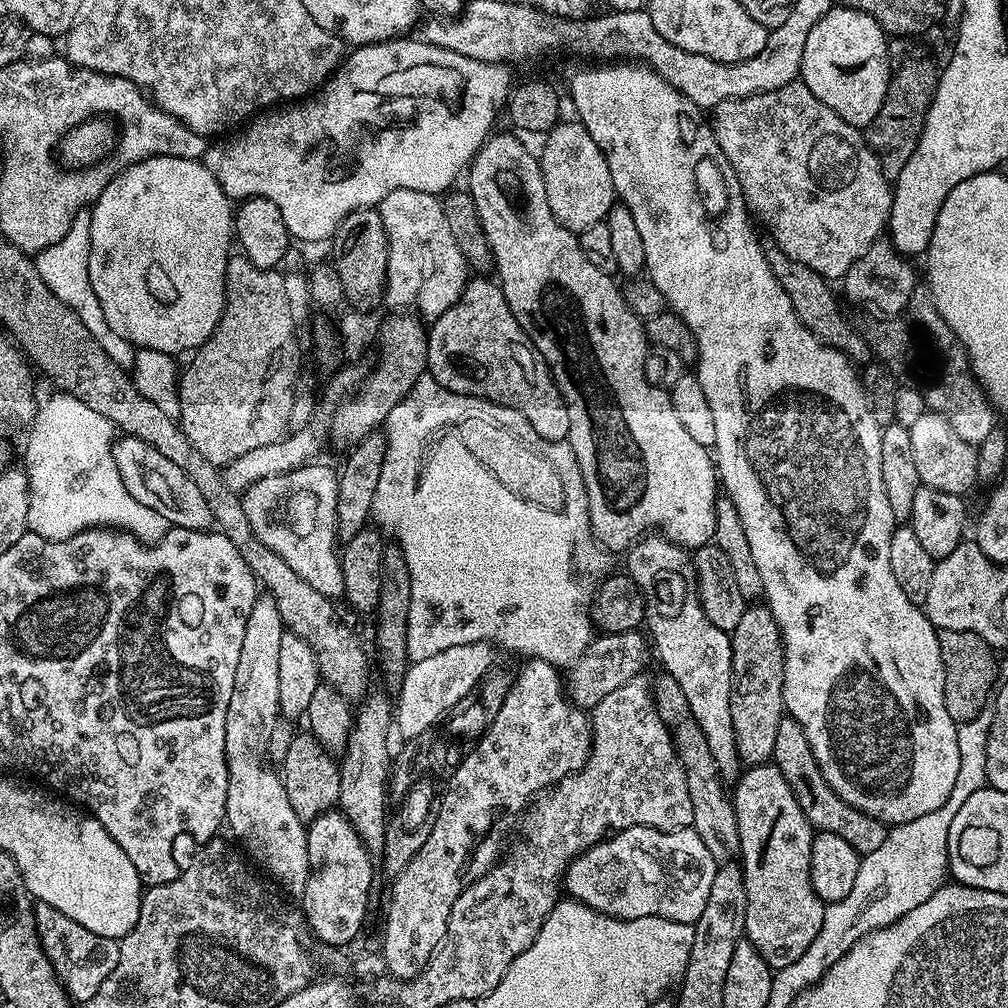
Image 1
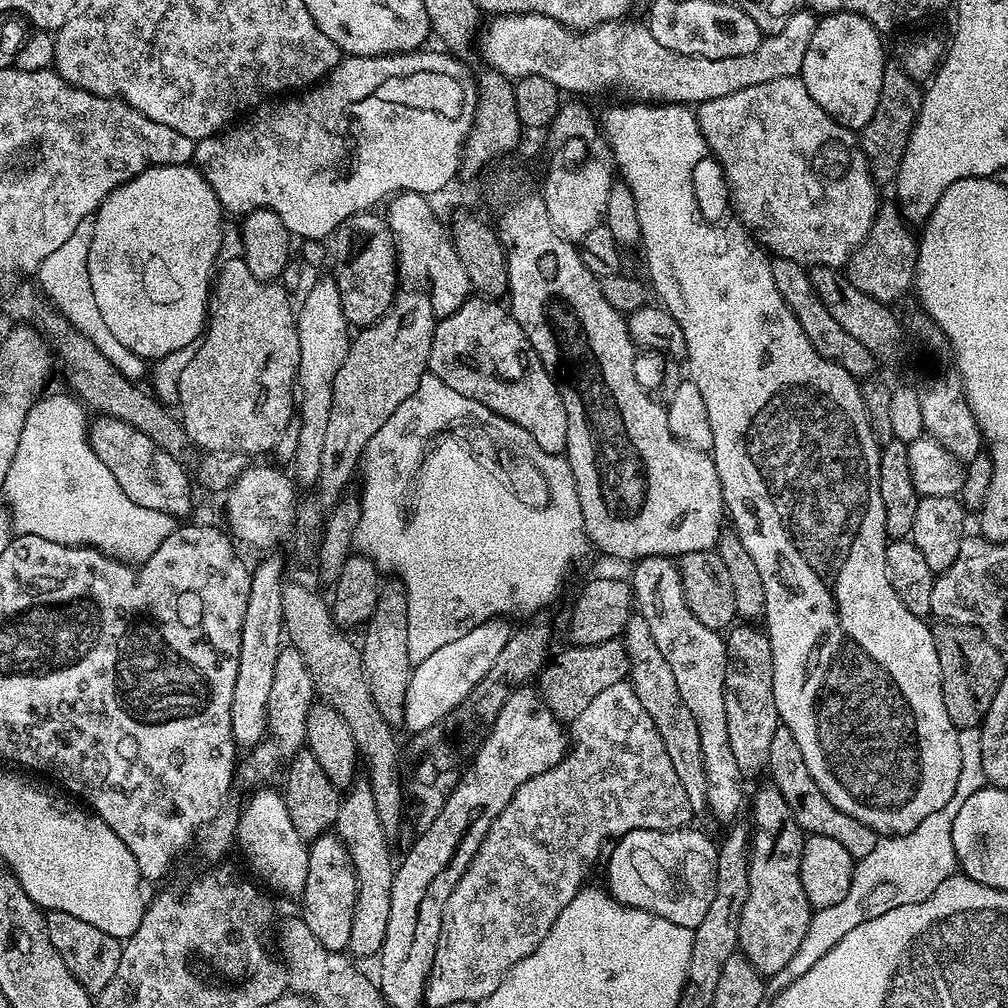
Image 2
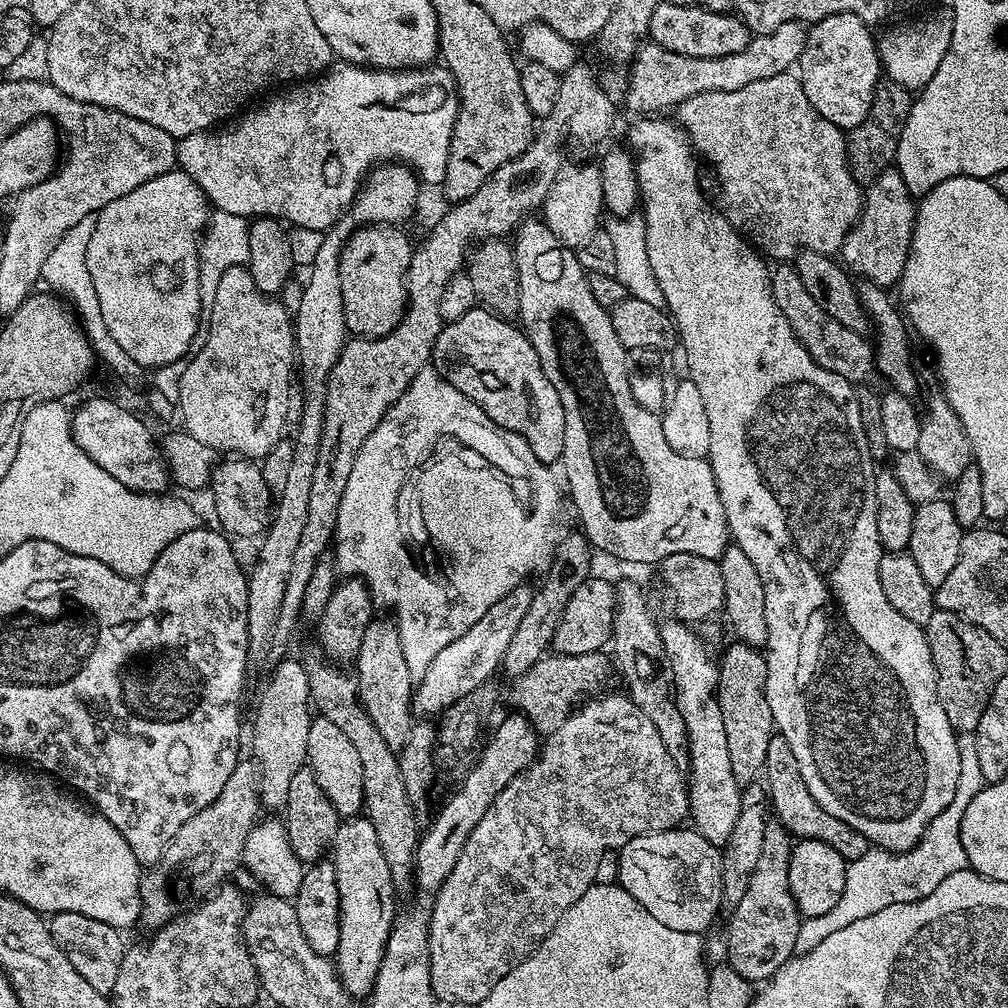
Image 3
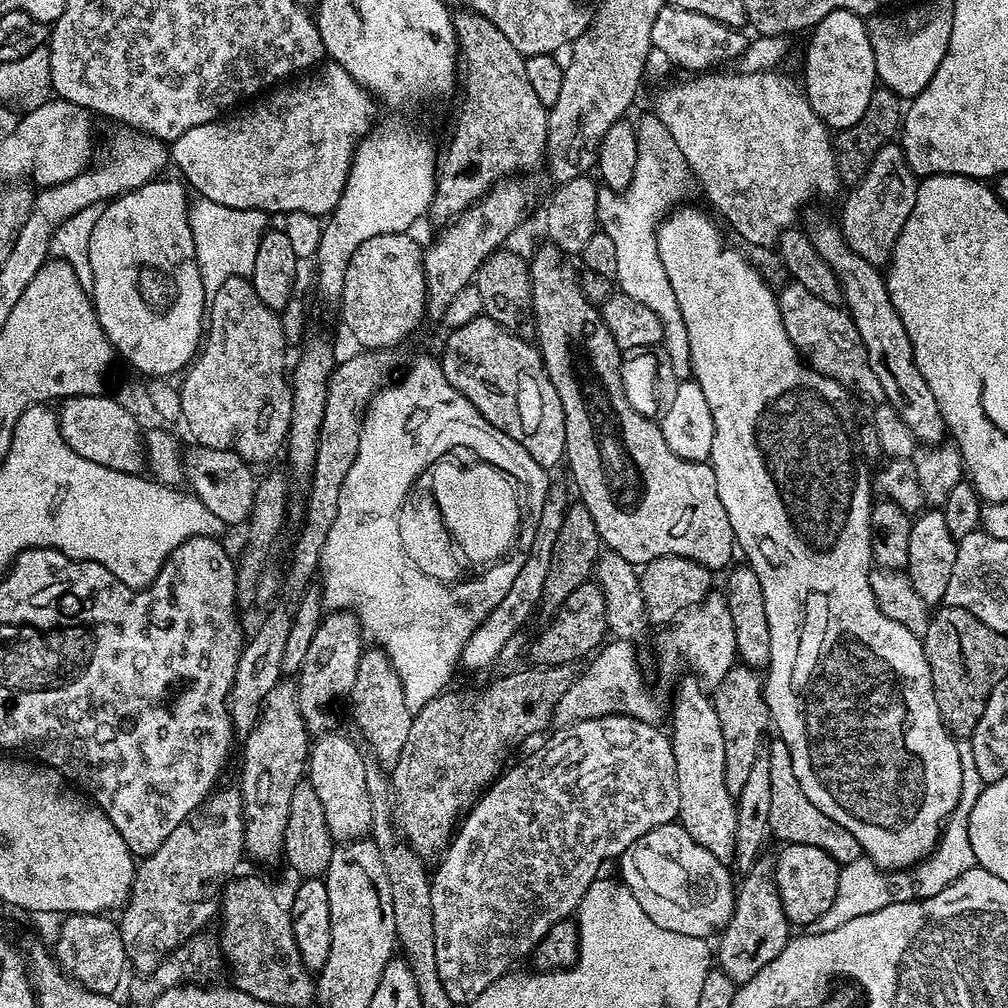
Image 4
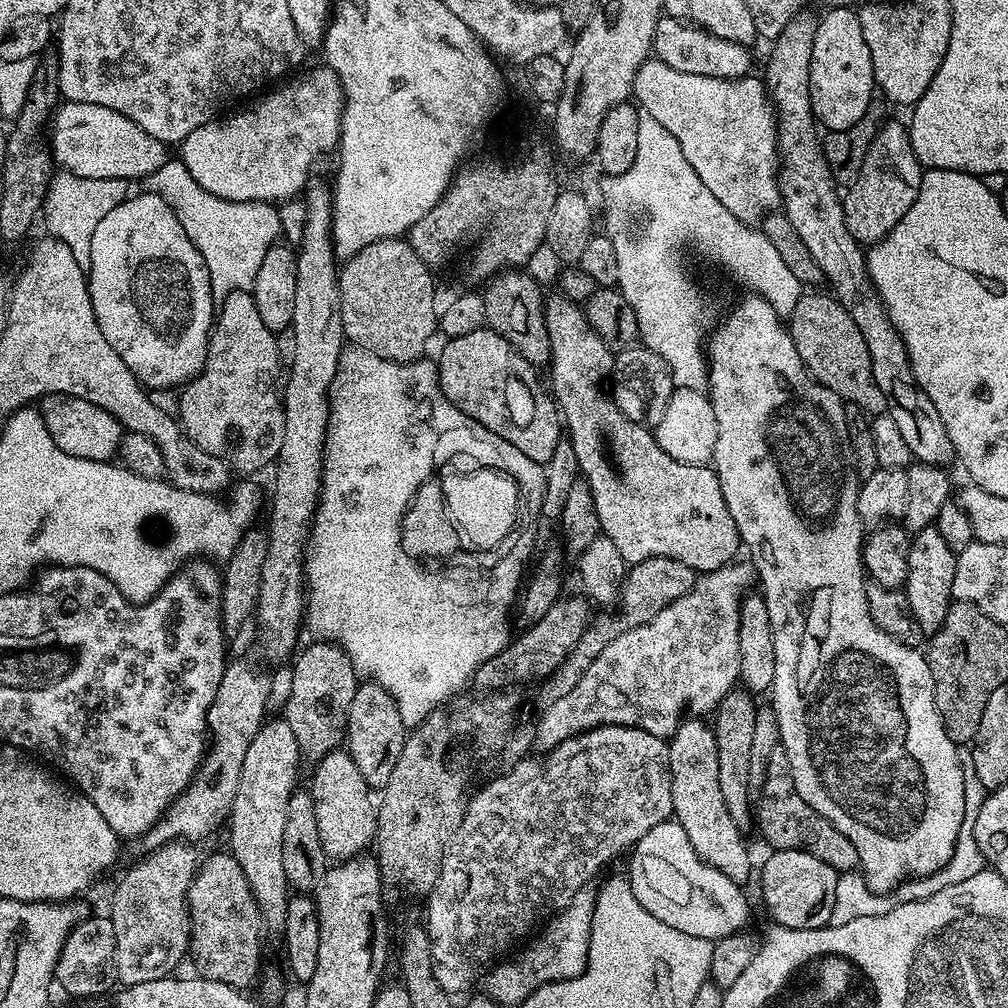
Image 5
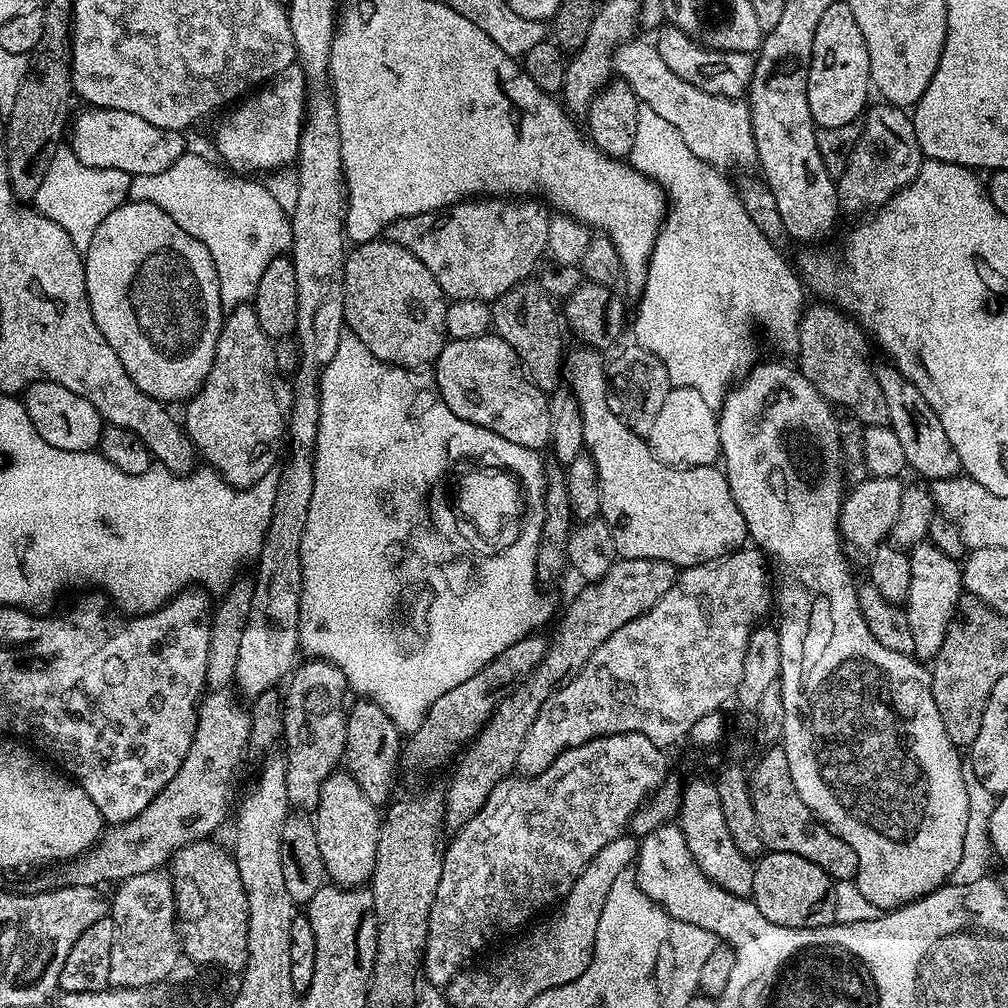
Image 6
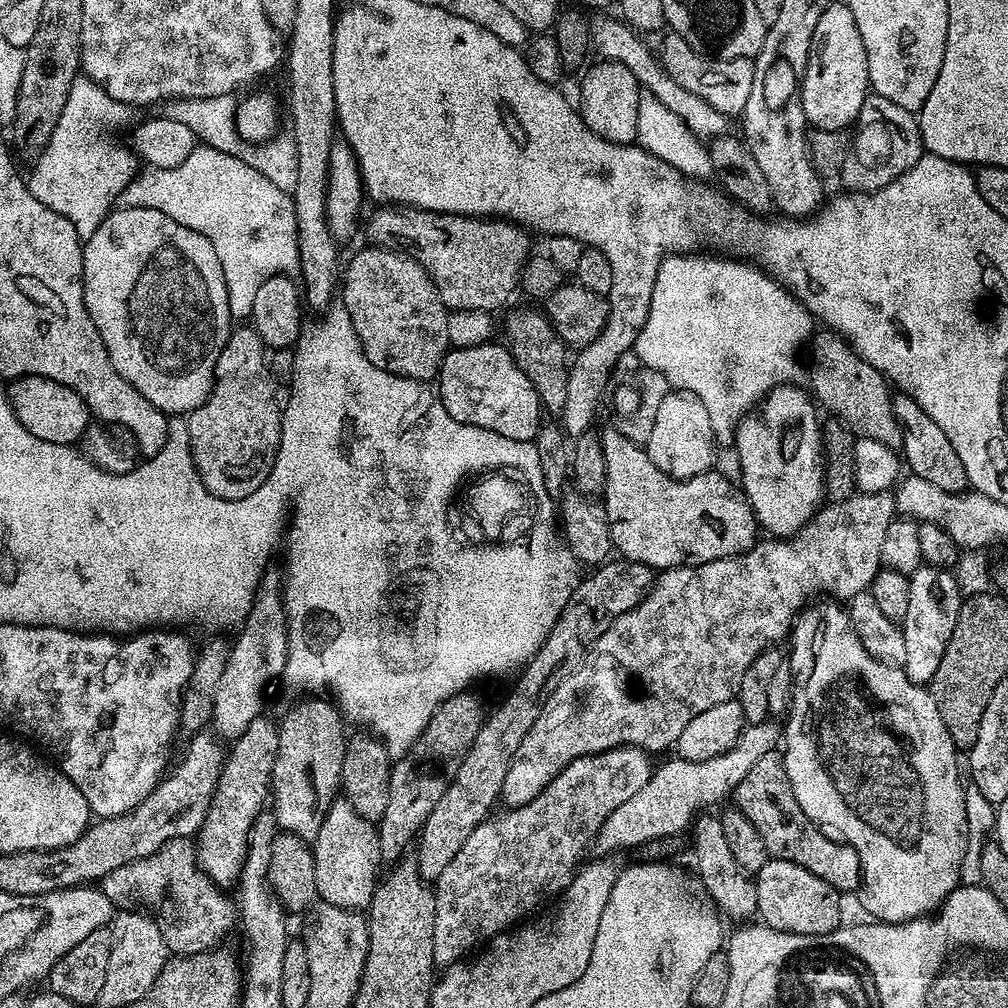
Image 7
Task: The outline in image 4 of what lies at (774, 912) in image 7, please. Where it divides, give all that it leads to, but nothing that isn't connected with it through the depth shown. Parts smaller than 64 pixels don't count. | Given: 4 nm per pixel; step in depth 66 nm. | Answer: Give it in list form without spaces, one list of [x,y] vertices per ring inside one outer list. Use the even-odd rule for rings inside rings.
[[[784,844],[780,857],[775,857],[776,885],[778,898],[782,898],[782,910],[786,914],[789,925],[804,924],[811,926],[834,906],[834,894],[838,894],[838,878],[841,865],[837,864],[826,850],[818,850],[818,846],[802,846],[801,844]]]

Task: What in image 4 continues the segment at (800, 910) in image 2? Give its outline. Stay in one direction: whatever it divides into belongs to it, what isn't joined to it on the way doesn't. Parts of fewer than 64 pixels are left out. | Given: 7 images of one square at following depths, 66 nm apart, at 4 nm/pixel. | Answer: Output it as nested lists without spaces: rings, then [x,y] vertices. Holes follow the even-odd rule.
[[[761,858],[754,862],[754,866],[739,881],[736,894],[736,905],[732,911],[732,917],[727,928],[719,933],[718,941],[714,948],[714,960],[717,960],[719,971],[725,972],[738,986],[750,982],[758,970],[762,970],[788,945],[790,939],[790,925],[786,914],[782,910],[782,898],[778,898],[778,886],[776,885],[776,866],[771,859]]]

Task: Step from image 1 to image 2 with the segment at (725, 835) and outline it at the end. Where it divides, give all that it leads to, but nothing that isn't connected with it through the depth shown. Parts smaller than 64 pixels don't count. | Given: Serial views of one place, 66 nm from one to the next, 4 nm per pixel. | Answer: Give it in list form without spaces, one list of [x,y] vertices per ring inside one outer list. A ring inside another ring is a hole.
[[[633,614],[624,627],[622,643],[628,655],[628,675],[634,694],[638,694],[638,702],[646,714],[650,714],[650,722],[658,730],[658,738],[662,738],[662,746],[666,746],[666,754],[670,754],[670,762],[678,774],[678,782],[682,782],[682,790],[686,790],[686,798],[690,798],[693,813],[709,811],[706,786],[706,766],[702,760],[702,740],[698,738],[698,722],[694,722],[694,714],[682,702],[682,694],[678,694],[678,682],[674,682],[674,670],[666,658],[662,658],[662,650],[650,634],[650,626],[646,626],[646,618]]]

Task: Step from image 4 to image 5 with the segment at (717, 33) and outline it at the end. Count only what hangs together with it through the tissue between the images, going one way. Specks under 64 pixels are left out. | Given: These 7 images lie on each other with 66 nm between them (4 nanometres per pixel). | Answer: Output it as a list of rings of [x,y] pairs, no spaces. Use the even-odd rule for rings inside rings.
[[[661,15],[658,26],[654,26],[652,52],[655,59],[666,62],[666,66],[674,66],[674,70],[682,70],[682,74],[702,74],[706,78],[736,80],[753,71],[752,56],[749,45],[730,42],[726,38],[718,38],[697,24],[679,20],[673,16]]]

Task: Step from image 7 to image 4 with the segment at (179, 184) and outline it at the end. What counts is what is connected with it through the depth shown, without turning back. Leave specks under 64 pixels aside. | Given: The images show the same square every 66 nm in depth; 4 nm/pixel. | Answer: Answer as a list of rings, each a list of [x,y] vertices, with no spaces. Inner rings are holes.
[[[203,198],[191,201],[188,225],[194,238],[196,261],[205,297],[210,298],[218,294],[218,286],[222,286],[226,278],[251,277],[254,258],[258,254],[258,242],[262,233],[269,227],[268,220],[269,217],[258,210],[234,210],[230,206],[218,206],[218,202]]]

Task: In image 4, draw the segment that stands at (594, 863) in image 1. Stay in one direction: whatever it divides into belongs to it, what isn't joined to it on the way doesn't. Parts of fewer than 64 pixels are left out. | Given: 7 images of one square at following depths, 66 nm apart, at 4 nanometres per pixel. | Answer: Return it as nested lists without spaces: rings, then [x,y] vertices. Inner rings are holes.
[[[680,823],[663,824],[650,830],[650,834],[642,834],[638,842],[618,857],[619,864],[619,879],[662,930],[692,924],[691,935],[712,938],[727,928],[736,905],[733,873],[729,865],[714,858],[706,846],[698,846]]]

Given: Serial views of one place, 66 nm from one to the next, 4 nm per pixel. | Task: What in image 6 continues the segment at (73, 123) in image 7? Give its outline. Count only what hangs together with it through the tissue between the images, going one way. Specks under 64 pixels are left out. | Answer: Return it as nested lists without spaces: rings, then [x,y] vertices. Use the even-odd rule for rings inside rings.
[[[61,146],[52,155],[46,178],[42,178],[42,186],[38,186],[34,207],[50,218],[50,222],[58,222],[58,226],[70,234],[70,242],[74,242],[76,248],[87,250],[94,239],[94,230],[98,230],[106,214],[118,210],[128,200],[131,181],[132,177],[122,170],[86,166],[78,162],[78,158],[67,147]]]

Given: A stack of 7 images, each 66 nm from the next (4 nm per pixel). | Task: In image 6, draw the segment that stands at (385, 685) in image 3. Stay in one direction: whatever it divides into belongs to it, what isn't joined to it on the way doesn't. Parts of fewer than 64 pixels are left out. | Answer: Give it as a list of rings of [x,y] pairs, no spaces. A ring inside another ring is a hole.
[[[356,702],[348,708],[346,726],[346,746],[344,747],[343,767],[358,784],[358,790],[377,806],[389,803],[393,795],[392,783],[396,780],[396,764],[402,760],[402,733],[386,712],[371,702]]]

